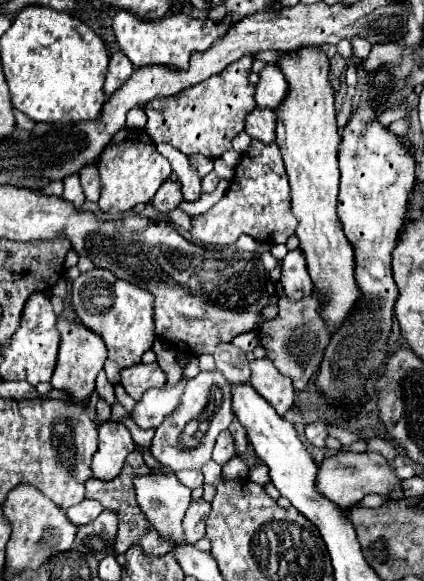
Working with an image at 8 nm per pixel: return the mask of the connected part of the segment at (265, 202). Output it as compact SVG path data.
M252 141L234 167L234 179L226 195L206 213L192 217L190 233L196 243L204 245L232 245L246 233L260 243L286 243L294 233L298 219L290 209L290 185L282 163L282 153L276 143L264 145Z

